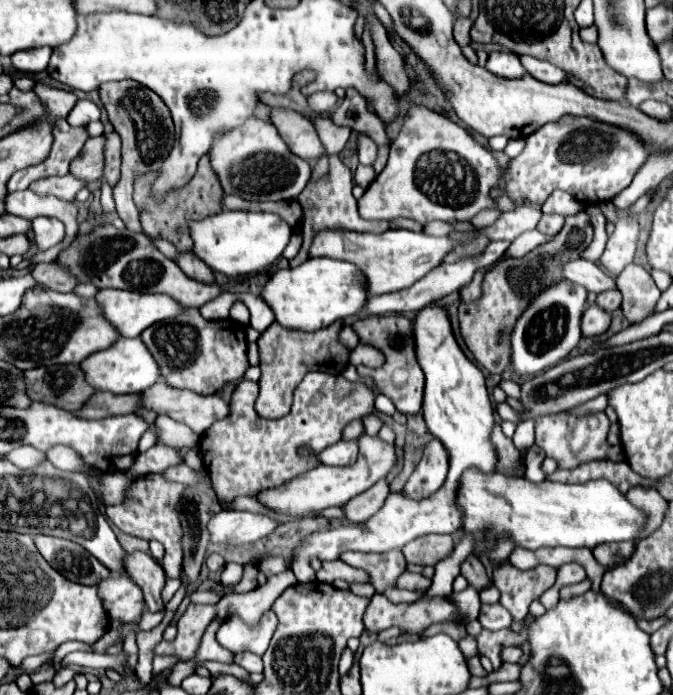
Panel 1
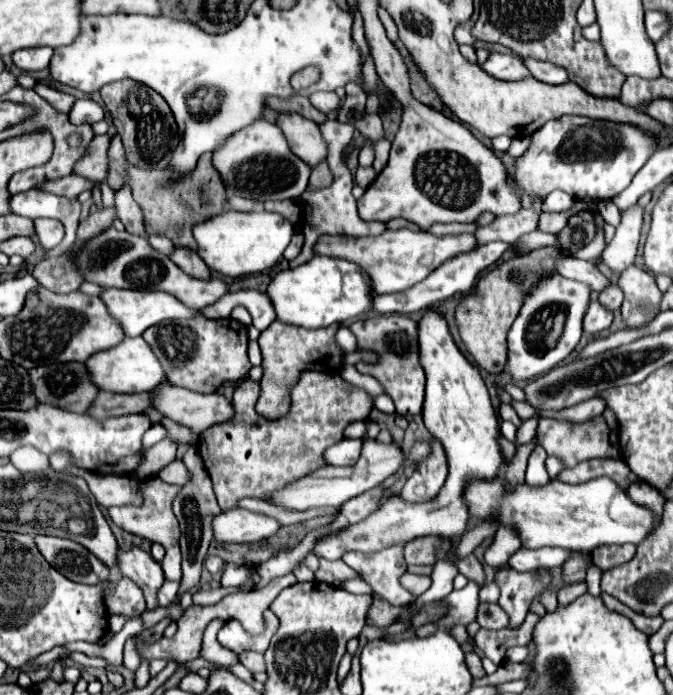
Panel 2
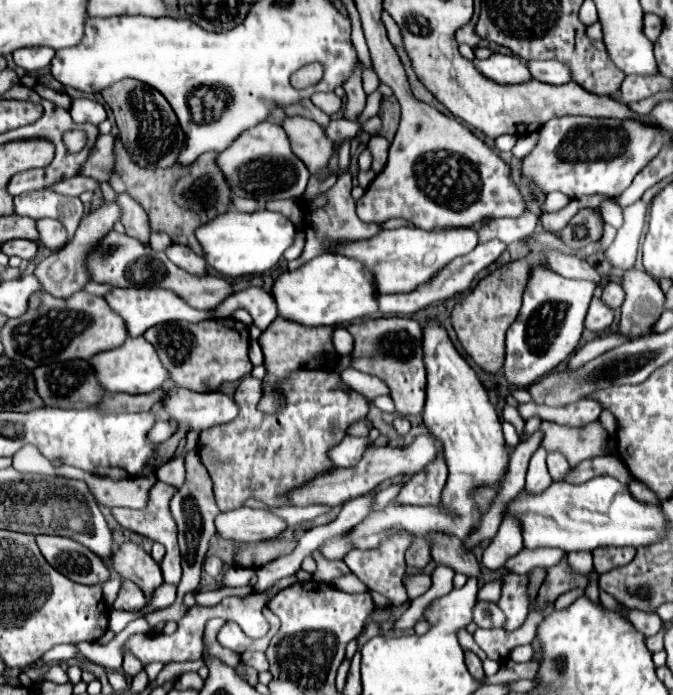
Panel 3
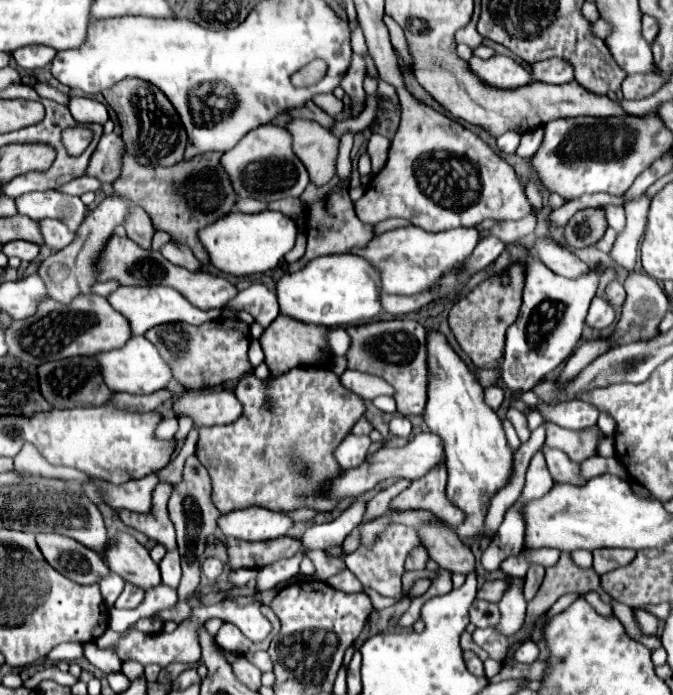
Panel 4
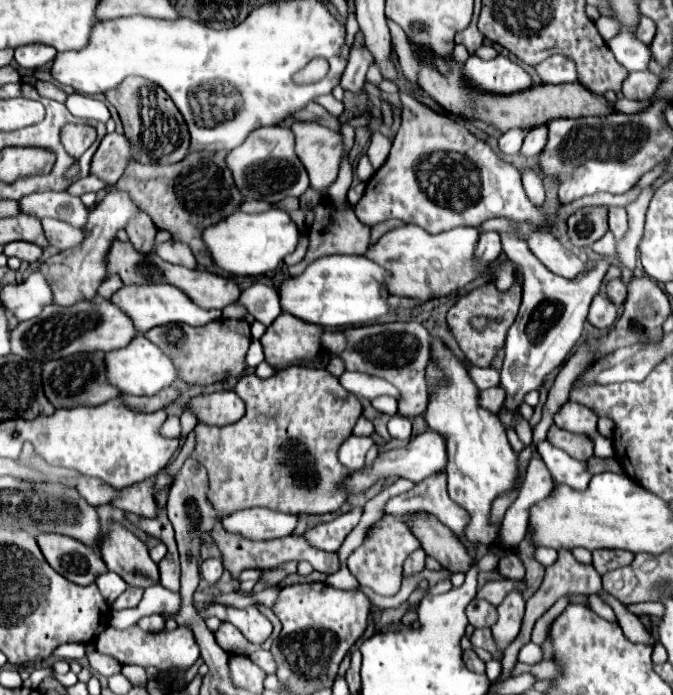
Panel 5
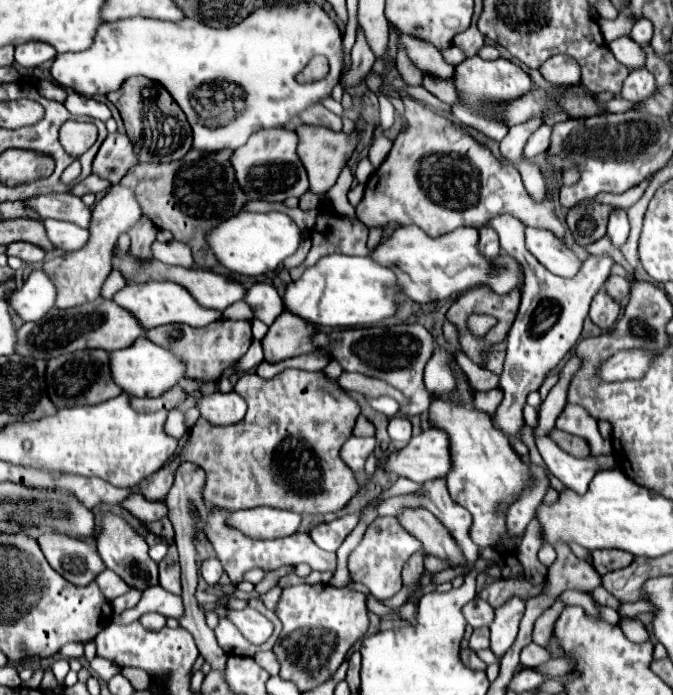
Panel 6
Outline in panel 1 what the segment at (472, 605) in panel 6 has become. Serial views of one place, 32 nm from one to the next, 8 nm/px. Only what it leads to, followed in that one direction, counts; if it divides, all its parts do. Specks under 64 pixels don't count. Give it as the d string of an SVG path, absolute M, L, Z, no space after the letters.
M482 604L478 622L486 630L502 630L502 628L510 628L512 616L500 604Z

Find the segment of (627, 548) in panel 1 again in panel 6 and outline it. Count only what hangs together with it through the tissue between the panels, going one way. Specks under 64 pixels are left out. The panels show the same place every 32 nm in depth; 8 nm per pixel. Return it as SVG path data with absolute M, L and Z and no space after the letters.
M594 550L592 558L594 558L594 568L600 576L626 568L634 560L634 556L624 550Z

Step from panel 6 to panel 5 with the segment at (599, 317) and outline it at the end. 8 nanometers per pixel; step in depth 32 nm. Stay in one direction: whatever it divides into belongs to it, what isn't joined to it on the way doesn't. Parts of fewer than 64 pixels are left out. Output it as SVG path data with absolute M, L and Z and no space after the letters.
M596 294L590 304L590 314L588 314L590 324L594 324L596 328L612 328L616 316L618 316L618 306L612 300L608 300L608 296Z

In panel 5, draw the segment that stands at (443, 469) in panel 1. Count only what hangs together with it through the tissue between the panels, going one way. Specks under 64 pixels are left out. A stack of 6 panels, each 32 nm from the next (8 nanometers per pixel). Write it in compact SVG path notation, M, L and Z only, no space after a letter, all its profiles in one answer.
M430 476L428 480L418 482L410 492L390 498L384 506L384 514L392 516L404 516L406 512L418 510L434 514L454 532L454 536L464 544L466 552L476 558L476 546L464 536L464 530L470 522L470 514L450 500L446 492L446 476Z

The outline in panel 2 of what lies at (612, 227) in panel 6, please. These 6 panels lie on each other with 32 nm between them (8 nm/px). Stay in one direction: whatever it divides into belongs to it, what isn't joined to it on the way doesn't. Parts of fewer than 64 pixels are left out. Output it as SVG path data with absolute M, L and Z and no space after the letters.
M600 200L598 212L602 214L604 222L608 222L608 224L612 224L612 226L618 226L620 220L622 220L622 210L620 210L612 200Z

